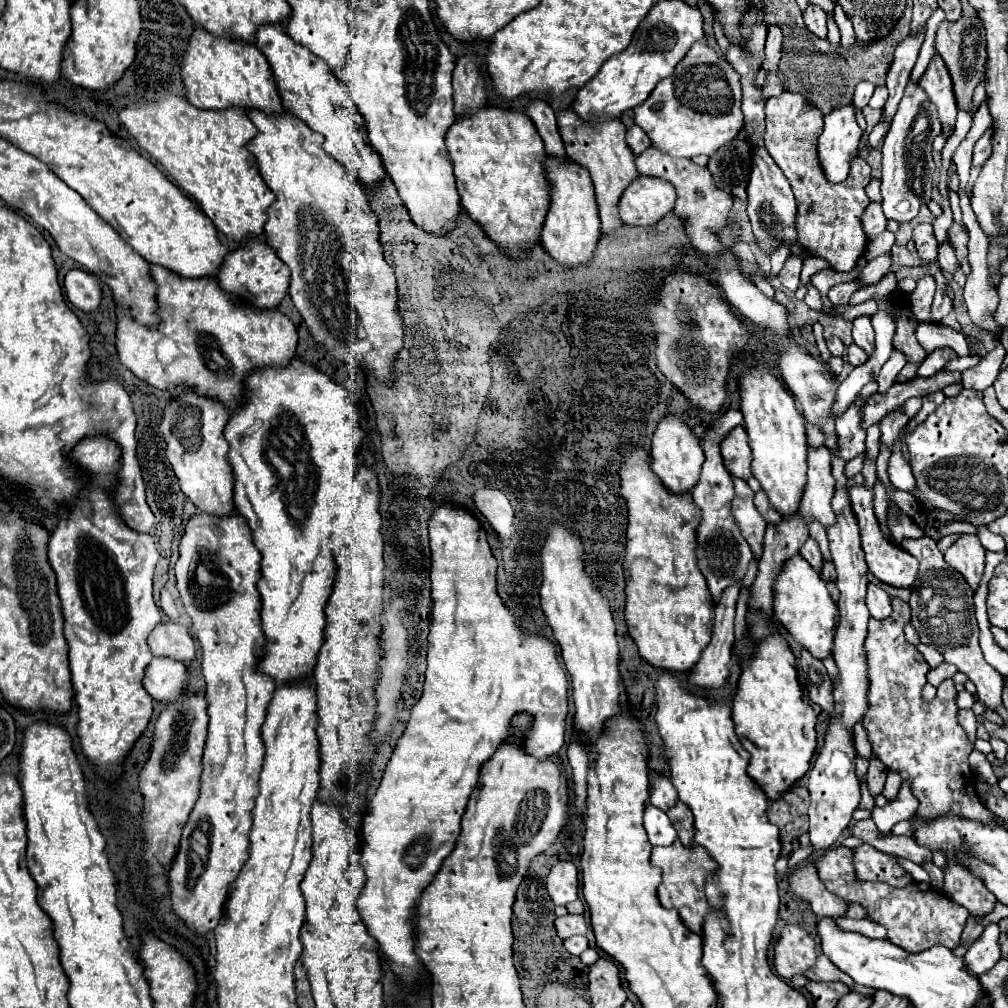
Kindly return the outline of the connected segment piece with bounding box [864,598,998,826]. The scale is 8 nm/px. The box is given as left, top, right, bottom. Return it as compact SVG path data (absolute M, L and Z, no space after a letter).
M892 598L892 614L884 620L870 618L866 652L872 680L872 708L864 716L864 728L872 744L876 760L880 760L888 770L900 774L904 780L910 780L912 794L920 800L916 816L920 820L936 820L948 812L954 812L962 818L976 820L980 824L998 824L994 814L986 808L976 792L976 776L970 770L968 756L972 746L966 732L958 726L958 704L956 704L956 684L952 678L946 678L938 686L938 694L932 704L922 708L920 692L926 684L926 674L930 670L928 662L908 644L904 638L904 626L910 622L910 606Z

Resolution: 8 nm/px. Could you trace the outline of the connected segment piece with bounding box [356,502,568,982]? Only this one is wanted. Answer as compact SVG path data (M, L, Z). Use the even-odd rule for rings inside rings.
M440 504L432 510L428 532L432 552L432 622L428 634L424 694L412 706L408 726L400 736L380 786L370 798L362 818L364 846L360 864L366 872L366 884L356 900L368 932L378 940L382 952L392 962L392 972L396 972L404 982L410 982L414 972L420 968L412 938L416 902L440 870L442 860L454 848L460 832L460 818L478 782L480 766L496 752L498 744L510 736L510 718L516 712L528 712L534 716L534 726L524 736L524 748L528 754L538 758L558 754L564 746L568 716L568 678L558 662L556 644L546 636L526 634L516 624L510 608L498 596L498 564L474 512L460 504Z

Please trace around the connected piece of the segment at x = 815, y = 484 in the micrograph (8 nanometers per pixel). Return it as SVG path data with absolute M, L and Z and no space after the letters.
M808 446L808 482L800 504L800 514L806 524L814 518L822 526L832 524L834 512L830 500L834 496L834 480L830 474L830 456L824 446Z

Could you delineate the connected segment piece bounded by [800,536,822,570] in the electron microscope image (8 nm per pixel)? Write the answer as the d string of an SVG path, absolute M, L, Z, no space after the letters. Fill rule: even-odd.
M808 536L808 540L804 542L804 546L800 548L800 554L816 568L816 570L820 570L820 564L822 564L822 554L820 554L820 546L818 546L818 542L812 538L812 536Z

